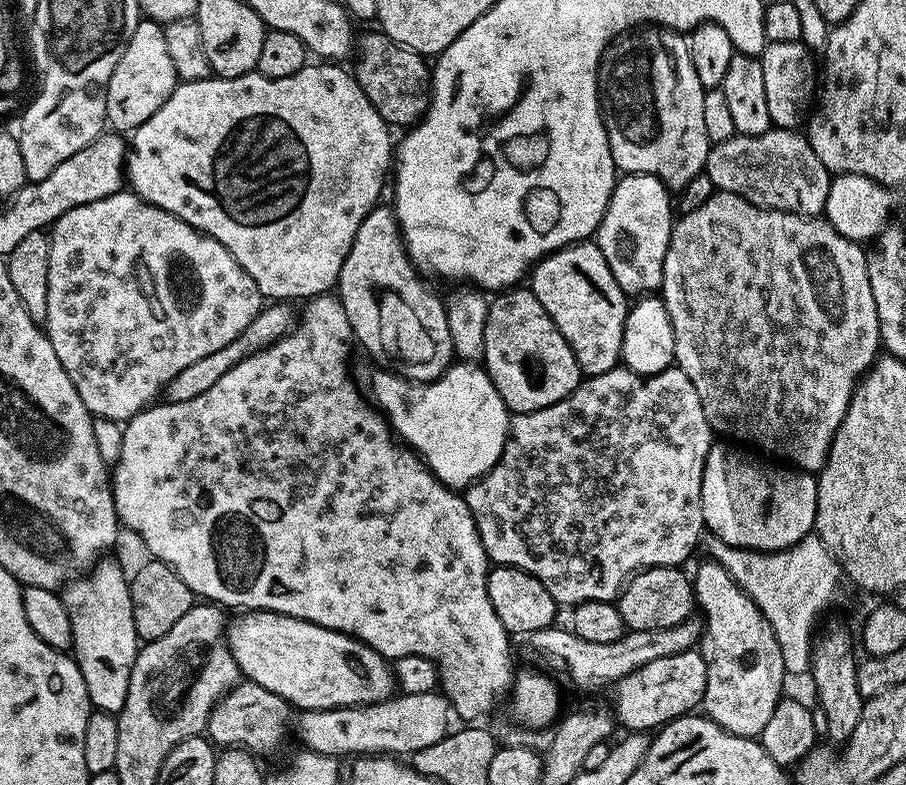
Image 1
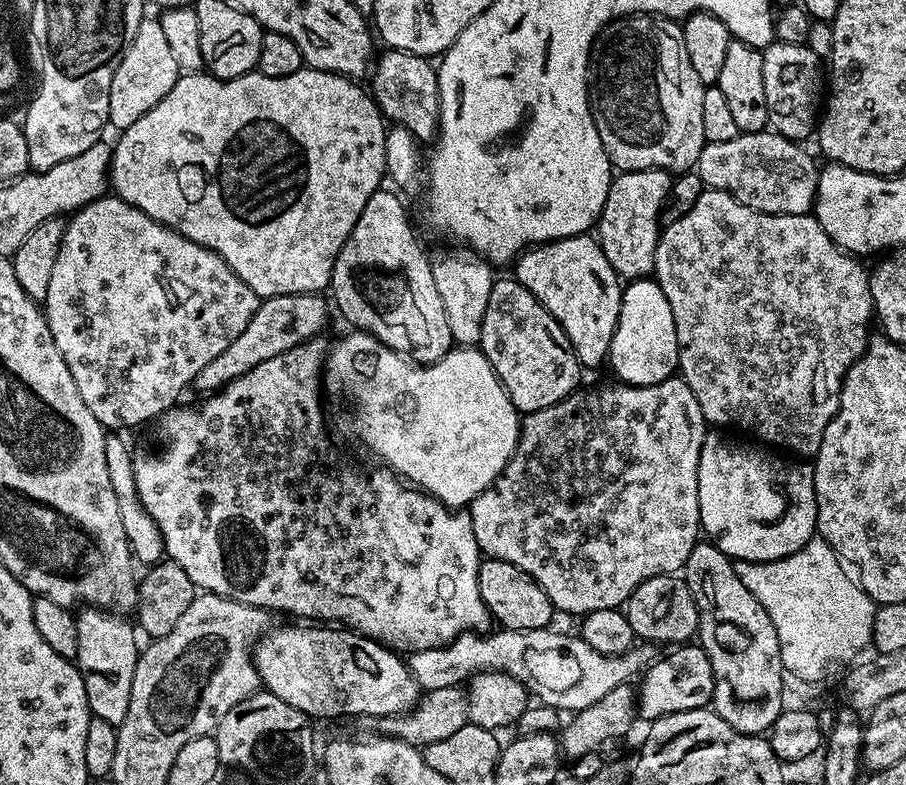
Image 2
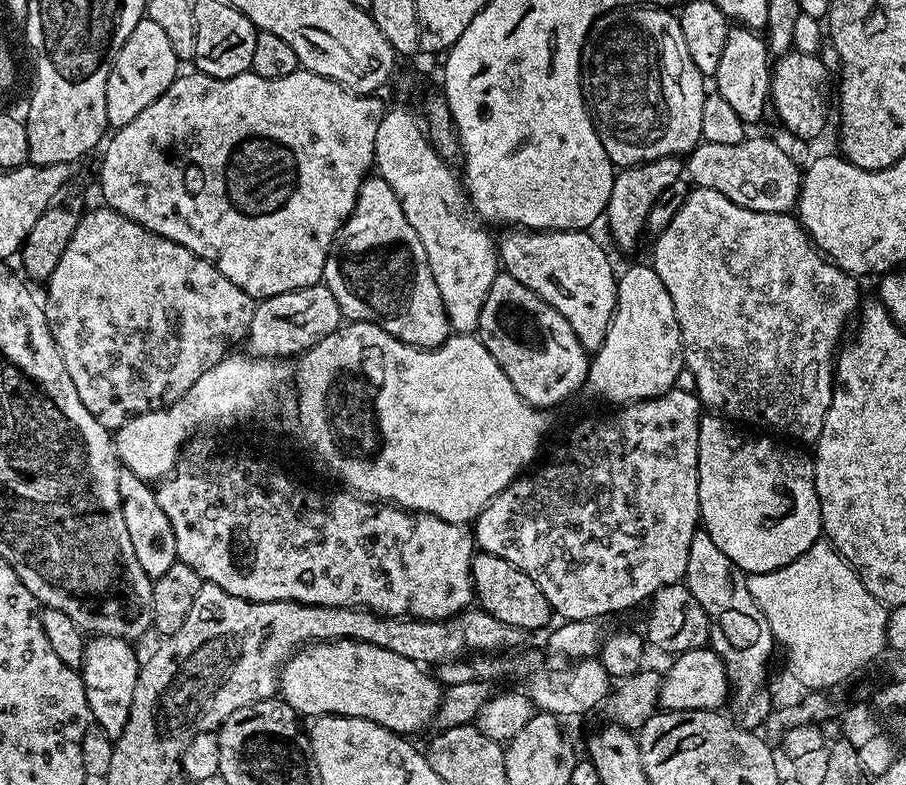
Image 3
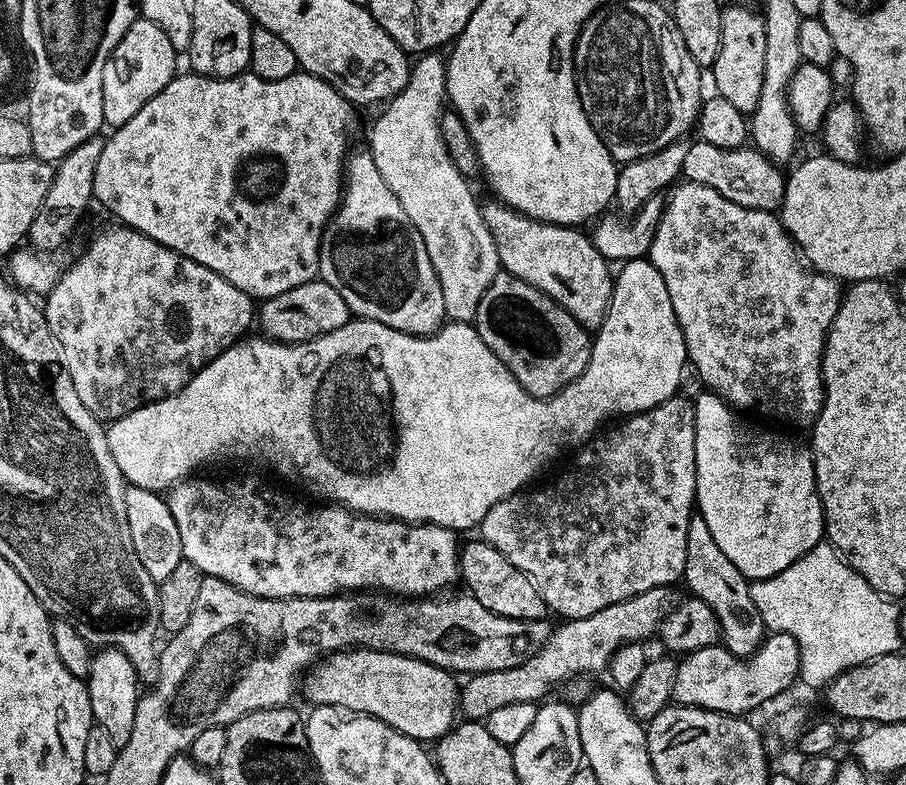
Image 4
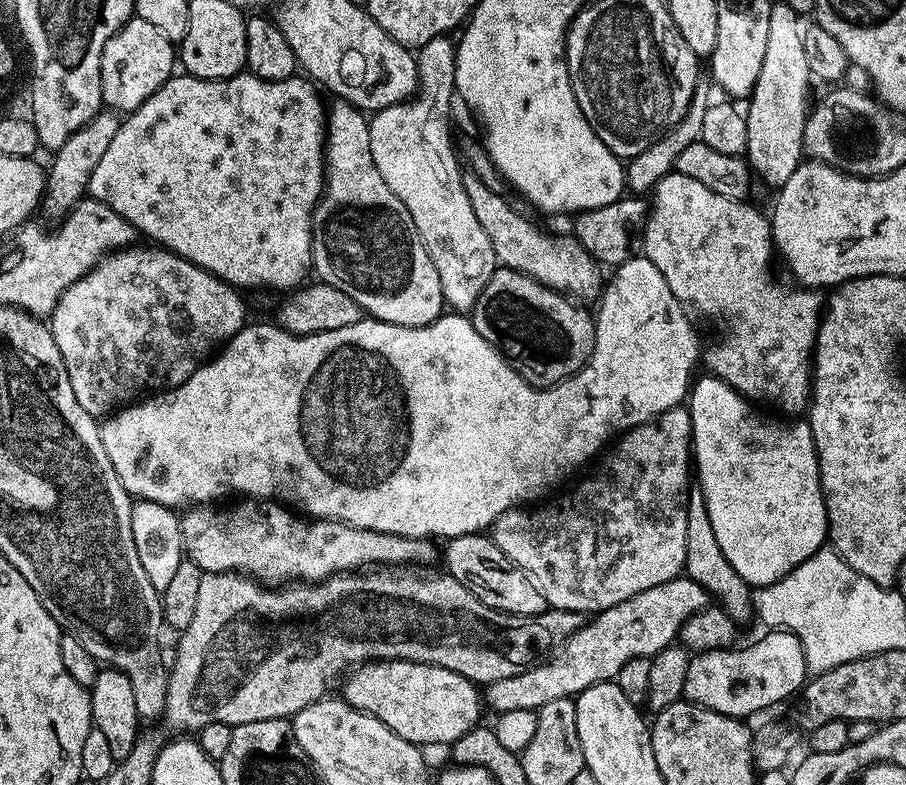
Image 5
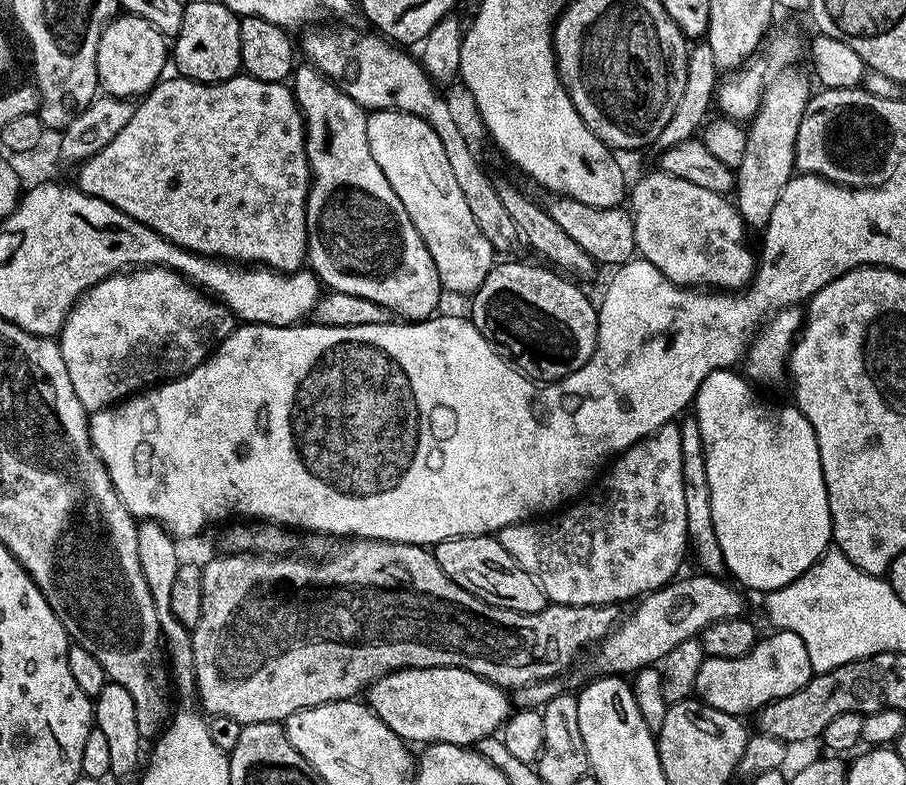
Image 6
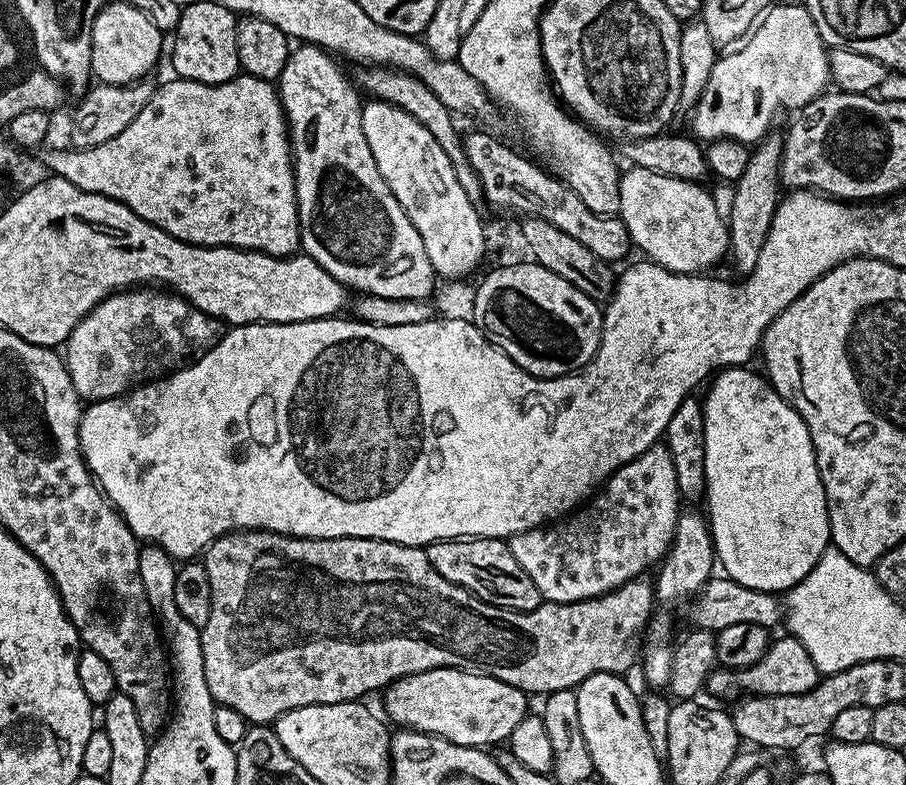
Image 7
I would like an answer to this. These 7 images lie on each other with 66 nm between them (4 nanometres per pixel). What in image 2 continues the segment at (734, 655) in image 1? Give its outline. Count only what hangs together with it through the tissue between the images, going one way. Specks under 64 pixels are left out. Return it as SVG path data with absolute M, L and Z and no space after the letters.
M697 542L694 550L690 550L690 558L684 563L686 579L694 594L694 602L700 615L698 633L699 647L704 649L714 674L714 690L710 707L722 717L734 730L747 736L758 736L767 733L772 724L784 711L782 704L782 654L778 646L778 634L774 630L774 622L770 622L770 614L742 586L742 578L738 578L733 557L722 554L717 544Z

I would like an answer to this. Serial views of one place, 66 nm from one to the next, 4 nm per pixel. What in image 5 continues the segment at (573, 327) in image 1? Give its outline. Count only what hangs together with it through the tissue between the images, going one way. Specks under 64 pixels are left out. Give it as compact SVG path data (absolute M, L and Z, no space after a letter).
M465 171L463 177L466 198L470 198L474 218L478 218L482 230L486 230L486 238L490 238L497 261L503 267L525 272L547 288L553 288L577 302L599 301L602 291L601 265L576 241L575 235L551 236L543 232L534 221L527 220L522 213L512 209L508 196L494 194L490 186L483 184L470 171Z

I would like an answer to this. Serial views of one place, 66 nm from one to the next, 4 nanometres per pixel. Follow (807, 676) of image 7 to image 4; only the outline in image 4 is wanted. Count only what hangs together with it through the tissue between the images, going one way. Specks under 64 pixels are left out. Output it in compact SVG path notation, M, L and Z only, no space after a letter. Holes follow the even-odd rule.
M773 632L765 635L763 644L747 658L735 656L719 643L687 653L676 665L672 699L686 708L705 708L743 717L782 690L796 684L800 675L798 642L790 634ZM684 660L684 661L683 661Z

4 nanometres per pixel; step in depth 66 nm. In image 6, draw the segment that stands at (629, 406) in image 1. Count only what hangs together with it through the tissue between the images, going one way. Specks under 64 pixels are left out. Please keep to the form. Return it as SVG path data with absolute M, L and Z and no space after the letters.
M679 423L664 424L654 430L654 434L619 453L607 465L603 475L575 503L563 507L545 520L512 524L501 528L496 537L503 549L539 582L551 603L620 606L623 600L635 601L664 587L679 573L676 571L680 568L680 559L684 552L686 556L690 544L686 526L686 497L682 491L682 434Z

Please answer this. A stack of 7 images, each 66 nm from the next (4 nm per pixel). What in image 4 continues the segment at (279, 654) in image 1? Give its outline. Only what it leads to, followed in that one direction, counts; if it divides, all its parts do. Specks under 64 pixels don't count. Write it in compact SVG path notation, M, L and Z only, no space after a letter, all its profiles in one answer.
M350 648L323 657L303 677L302 696L304 692L309 705L338 706L361 716L373 716L410 738L435 742L451 732L457 723L456 680L447 668L439 668L413 656Z

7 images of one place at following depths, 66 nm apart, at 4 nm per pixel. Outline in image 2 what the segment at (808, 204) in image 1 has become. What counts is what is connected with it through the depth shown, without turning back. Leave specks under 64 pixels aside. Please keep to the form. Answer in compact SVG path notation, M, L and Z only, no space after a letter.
M773 130L763 132L741 132L730 138L730 142L705 143L702 154L694 169L702 178L705 189L713 192L728 192L742 206L750 206L766 214L807 216L816 202L816 183L820 177L818 164L812 161L810 153L797 141L788 140Z

